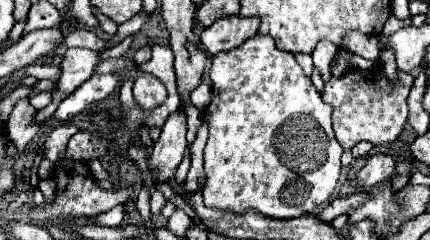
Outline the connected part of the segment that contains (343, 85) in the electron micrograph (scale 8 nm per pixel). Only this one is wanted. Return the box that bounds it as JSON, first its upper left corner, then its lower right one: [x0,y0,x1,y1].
[321,62,411,150]

